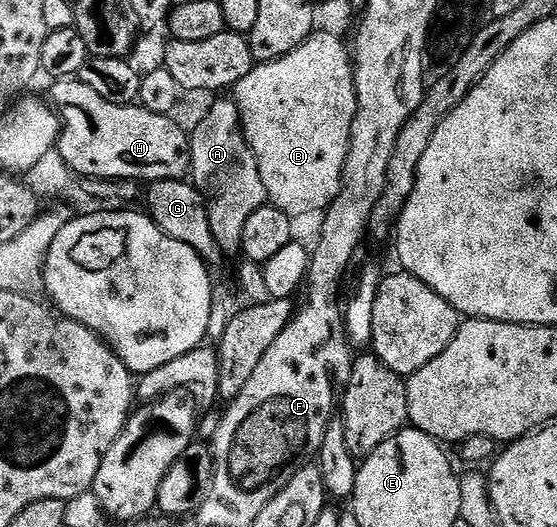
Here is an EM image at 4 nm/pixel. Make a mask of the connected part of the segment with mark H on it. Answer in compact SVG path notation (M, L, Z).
M59 78L51 88L50 107L59 118L58 152L79 178L92 180L182 180L191 171L191 141L188 133L171 116L153 114L135 104L105 102L97 90L77 78Z

